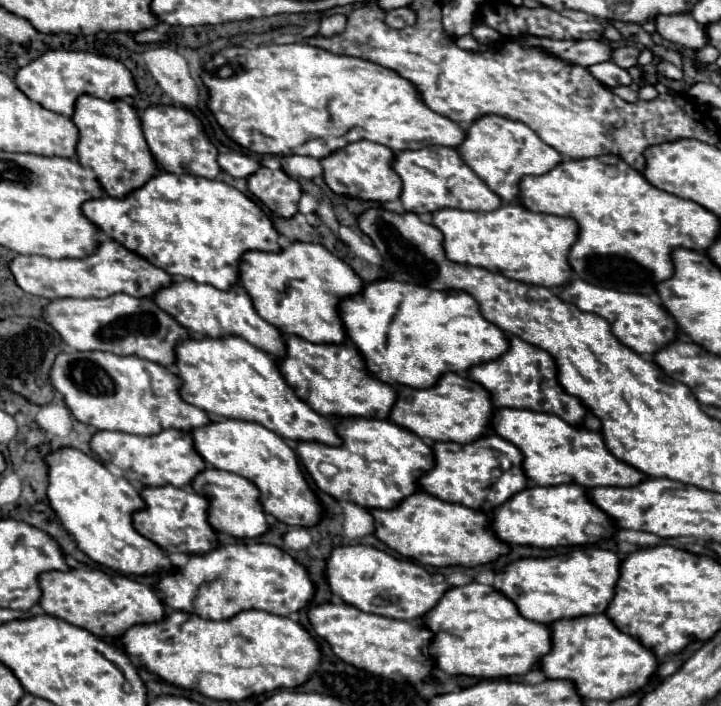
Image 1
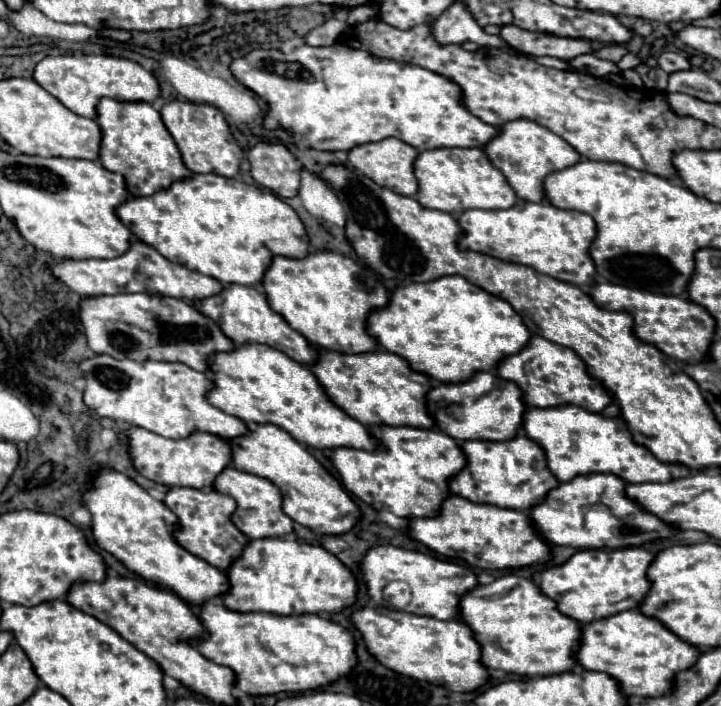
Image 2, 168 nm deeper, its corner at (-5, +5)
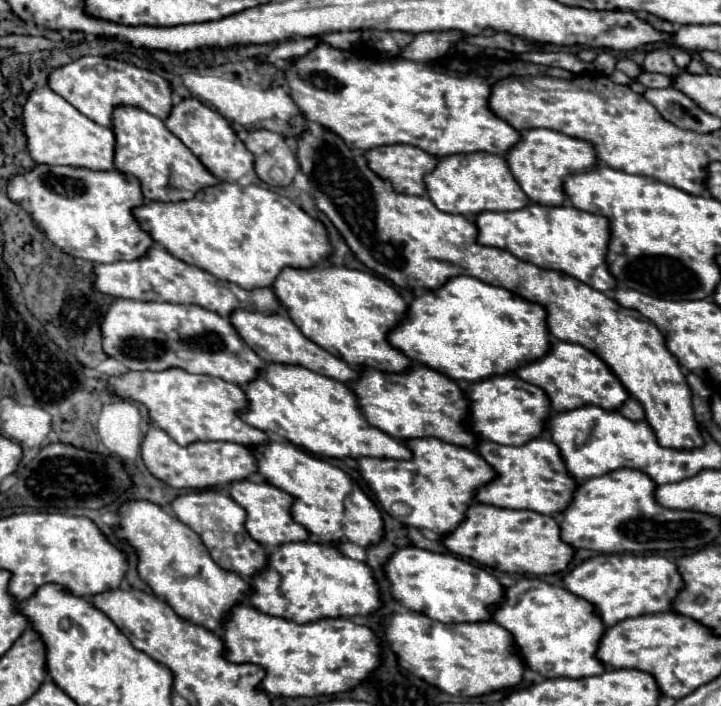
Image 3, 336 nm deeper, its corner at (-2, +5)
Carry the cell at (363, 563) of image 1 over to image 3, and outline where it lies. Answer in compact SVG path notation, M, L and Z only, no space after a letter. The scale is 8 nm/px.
M416 546L394 552L384 564L384 574L390 580L392 596L402 606L444 624L490 620L488 606L500 602L504 596L504 588L482 566L470 564L454 554L436 554Z

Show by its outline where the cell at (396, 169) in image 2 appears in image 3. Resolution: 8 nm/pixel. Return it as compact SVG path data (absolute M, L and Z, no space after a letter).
M390 144L364 152L370 170L388 180L396 192L424 196L424 176L434 168L436 158L410 144Z

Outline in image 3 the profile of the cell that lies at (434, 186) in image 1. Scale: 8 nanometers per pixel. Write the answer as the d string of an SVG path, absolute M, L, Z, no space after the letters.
M470 152L470 154L450 154L436 158L436 166L426 174L426 192L434 206L448 214L460 214L474 218L486 210L520 210L528 204L526 194L510 174L506 160L490 152Z

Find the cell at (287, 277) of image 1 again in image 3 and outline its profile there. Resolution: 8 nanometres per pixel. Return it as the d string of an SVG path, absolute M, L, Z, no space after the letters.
M312 266L312 268L284 268L274 284L272 292L280 306L288 312L290 320L302 330L302 334L328 350L332 356L348 362L350 366L366 366L384 372L404 372L410 366L410 360L396 348L388 344L388 332L404 318L406 302L402 296L382 278L372 272L350 270L344 266Z

